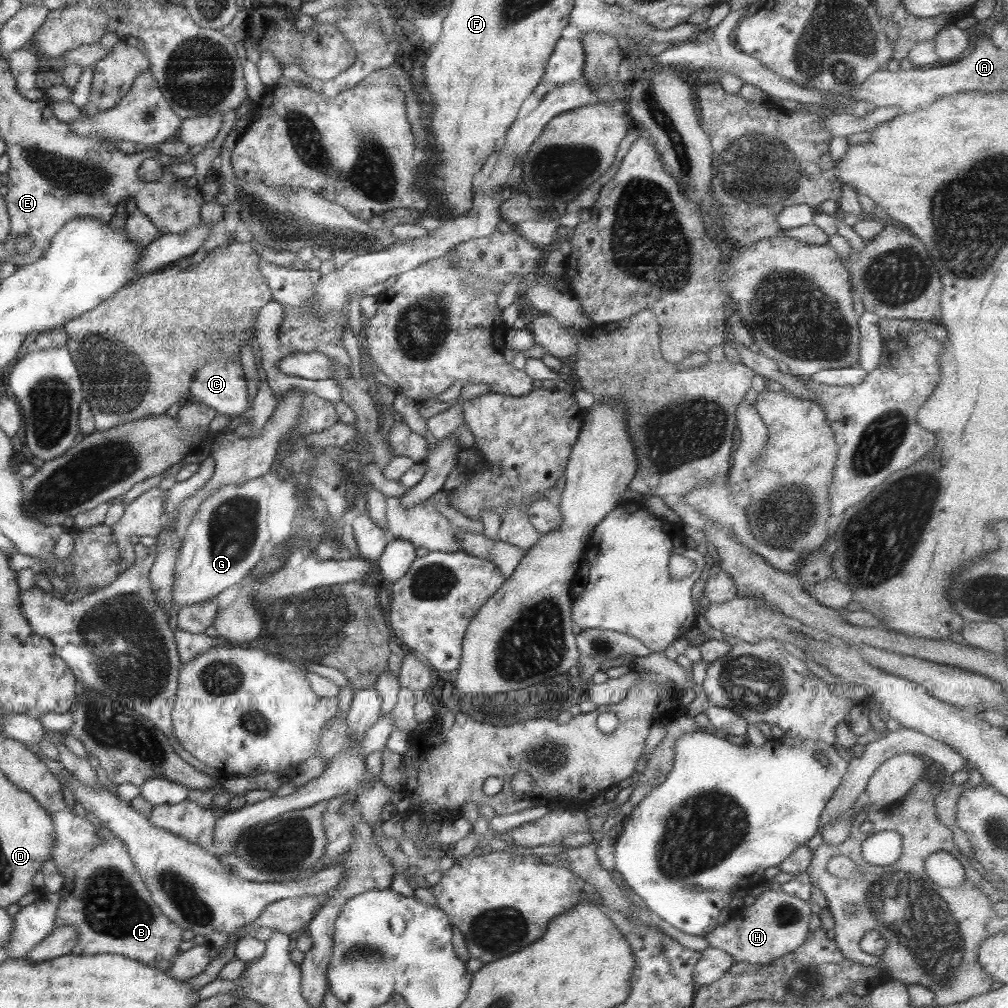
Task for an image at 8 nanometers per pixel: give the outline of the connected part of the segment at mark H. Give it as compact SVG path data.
M767 889L749 906L741 910L741 916L733 916L723 924L717 924L703 937L711 948L725 951L735 963L762 965L797 950L809 933L809 918L815 911L811 904L783 891Z

